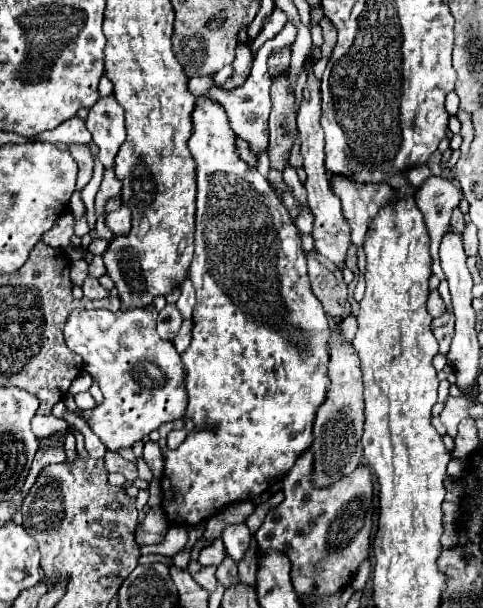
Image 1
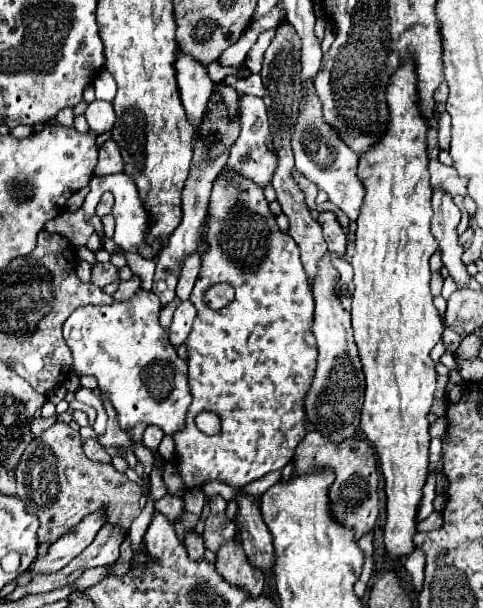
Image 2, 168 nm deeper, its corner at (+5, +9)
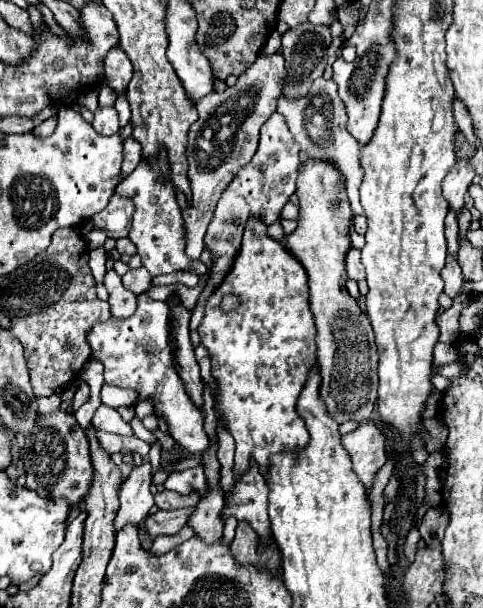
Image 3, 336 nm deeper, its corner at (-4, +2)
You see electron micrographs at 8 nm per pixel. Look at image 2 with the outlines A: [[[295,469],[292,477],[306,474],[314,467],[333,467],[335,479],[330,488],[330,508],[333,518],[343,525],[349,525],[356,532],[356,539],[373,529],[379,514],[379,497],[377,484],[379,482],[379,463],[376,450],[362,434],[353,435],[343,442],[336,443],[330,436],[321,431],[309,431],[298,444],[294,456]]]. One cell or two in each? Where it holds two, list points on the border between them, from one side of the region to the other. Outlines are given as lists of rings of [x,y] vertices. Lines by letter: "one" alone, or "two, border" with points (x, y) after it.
A: one

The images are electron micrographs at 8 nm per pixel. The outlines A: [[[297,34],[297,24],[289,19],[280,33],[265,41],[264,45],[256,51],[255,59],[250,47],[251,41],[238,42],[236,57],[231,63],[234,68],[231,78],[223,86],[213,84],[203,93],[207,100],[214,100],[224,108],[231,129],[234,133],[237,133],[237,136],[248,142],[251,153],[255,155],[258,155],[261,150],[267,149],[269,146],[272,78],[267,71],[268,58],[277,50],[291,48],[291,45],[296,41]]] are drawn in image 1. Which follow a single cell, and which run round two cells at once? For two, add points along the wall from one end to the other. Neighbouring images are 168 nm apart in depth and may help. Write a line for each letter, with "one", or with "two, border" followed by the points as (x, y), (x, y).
A: two, border (254, 59), (247, 76), (241, 84), (231, 88), (222, 87)

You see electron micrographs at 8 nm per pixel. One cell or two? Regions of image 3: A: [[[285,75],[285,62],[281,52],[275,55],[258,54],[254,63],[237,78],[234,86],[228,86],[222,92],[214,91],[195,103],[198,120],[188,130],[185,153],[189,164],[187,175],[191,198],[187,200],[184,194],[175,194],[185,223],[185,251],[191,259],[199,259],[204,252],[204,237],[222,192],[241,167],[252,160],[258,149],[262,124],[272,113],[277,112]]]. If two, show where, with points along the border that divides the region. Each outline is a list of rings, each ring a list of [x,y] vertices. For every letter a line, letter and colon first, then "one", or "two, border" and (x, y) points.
A: one

